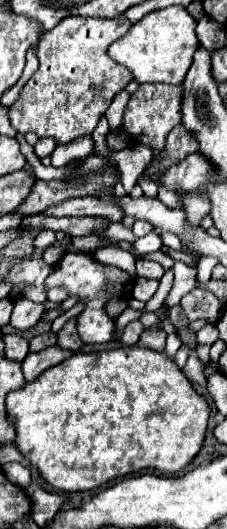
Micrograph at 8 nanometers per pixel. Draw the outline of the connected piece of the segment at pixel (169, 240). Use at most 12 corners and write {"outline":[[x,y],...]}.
{"outline":[[159,228],[153,231],[162,238],[165,246],[183,251],[182,243],[176,235]]}

